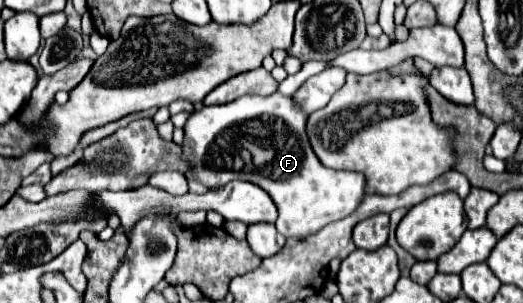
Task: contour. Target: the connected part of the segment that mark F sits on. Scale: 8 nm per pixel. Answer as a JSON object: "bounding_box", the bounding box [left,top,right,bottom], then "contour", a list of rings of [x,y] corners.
{"bounding_box":[181,93,365,239],"contour":[[[273,93],[269,97],[245,95],[225,105],[211,105],[191,111],[183,127],[185,137],[181,143],[181,159],[189,165],[189,171],[185,173],[189,193],[205,193],[211,189],[219,189],[235,179],[251,181],[263,187],[275,201],[279,209],[279,219],[275,223],[277,231],[285,237],[295,239],[313,235],[325,225],[351,215],[359,207],[359,201],[363,201],[365,197],[365,175],[355,171],[335,171],[323,167],[317,155],[311,151],[305,133],[305,121],[307,115],[303,115],[297,109],[291,97],[283,97],[281,93]]]}

